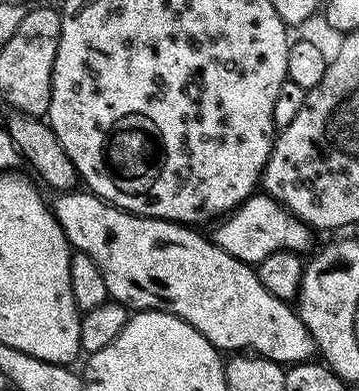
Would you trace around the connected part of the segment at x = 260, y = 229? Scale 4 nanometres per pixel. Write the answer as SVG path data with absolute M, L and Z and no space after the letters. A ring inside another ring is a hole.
M263 191L247 197L235 211L227 214L217 225L220 226L214 234L216 245L222 247L222 251L253 267L258 266L271 253L303 251L302 249L308 245L308 233L310 234L309 226Z

